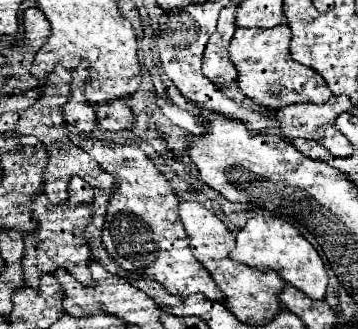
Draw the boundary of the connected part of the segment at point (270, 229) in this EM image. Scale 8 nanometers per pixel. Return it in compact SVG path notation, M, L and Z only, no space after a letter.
M259 214L249 218L247 224L237 232L237 244L231 250L229 258L241 264L249 264L255 268L271 268L275 270L287 284L303 290L307 296L321 300L327 288L327 270L317 254L317 250L301 236L301 232L291 226L287 220L277 215Z

